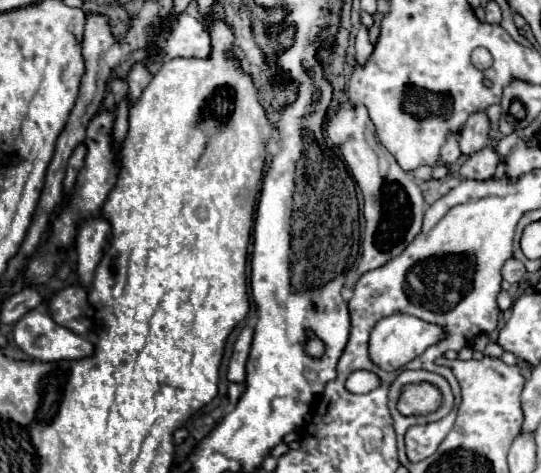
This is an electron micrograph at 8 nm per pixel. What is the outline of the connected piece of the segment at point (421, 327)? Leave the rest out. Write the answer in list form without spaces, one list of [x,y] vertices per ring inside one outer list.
[[[392,314],[382,318],[370,332],[370,342],[368,342],[368,352],[370,352],[370,360],[380,366],[386,372],[394,372],[398,368],[402,368],[404,364],[408,364],[410,360],[414,360],[416,356],[424,354],[426,348],[442,342],[446,338],[446,332],[442,326],[438,324],[430,324],[426,320],[420,320],[416,316],[410,314]]]

